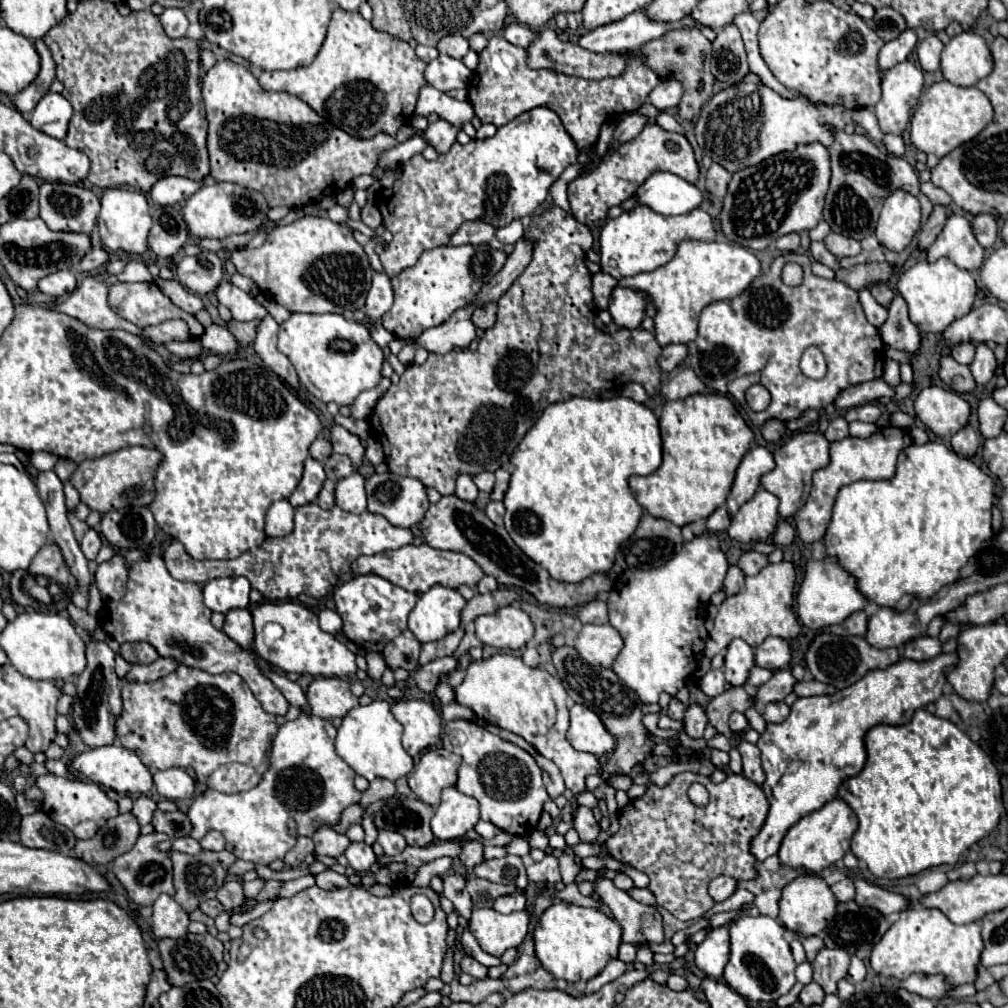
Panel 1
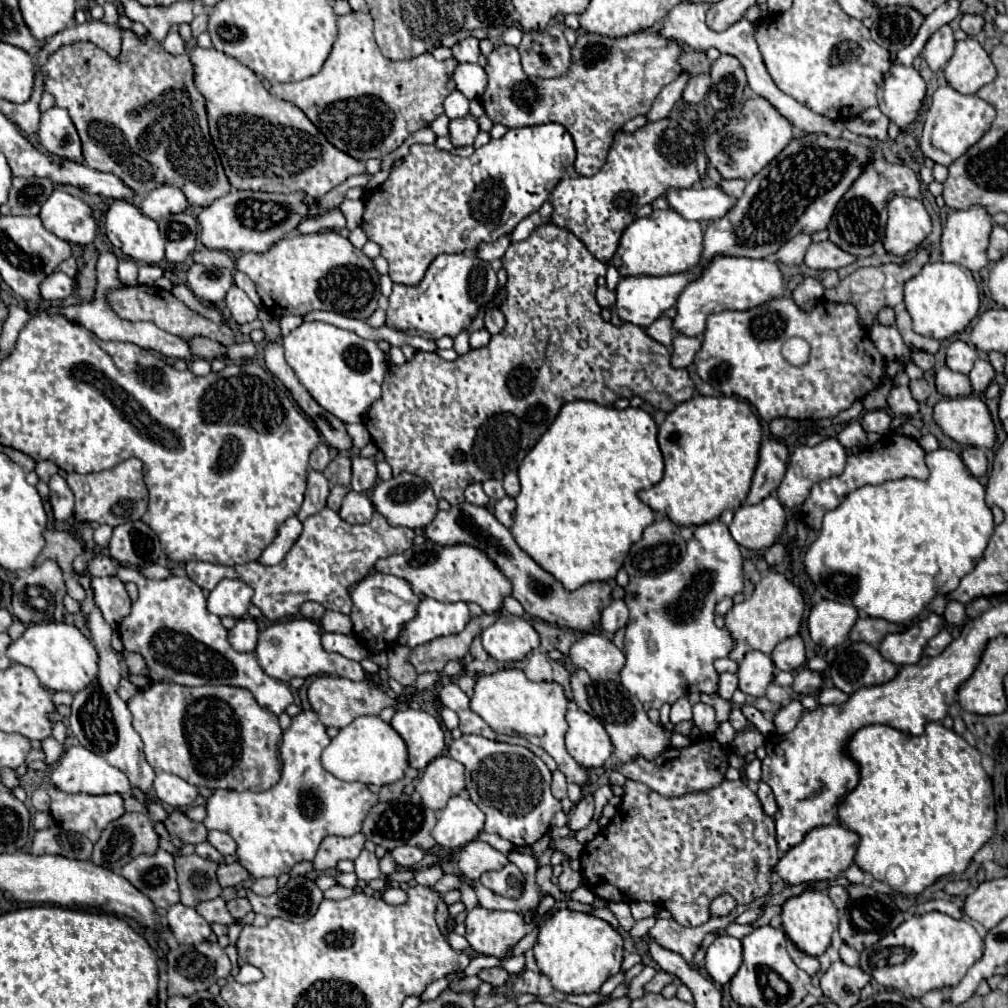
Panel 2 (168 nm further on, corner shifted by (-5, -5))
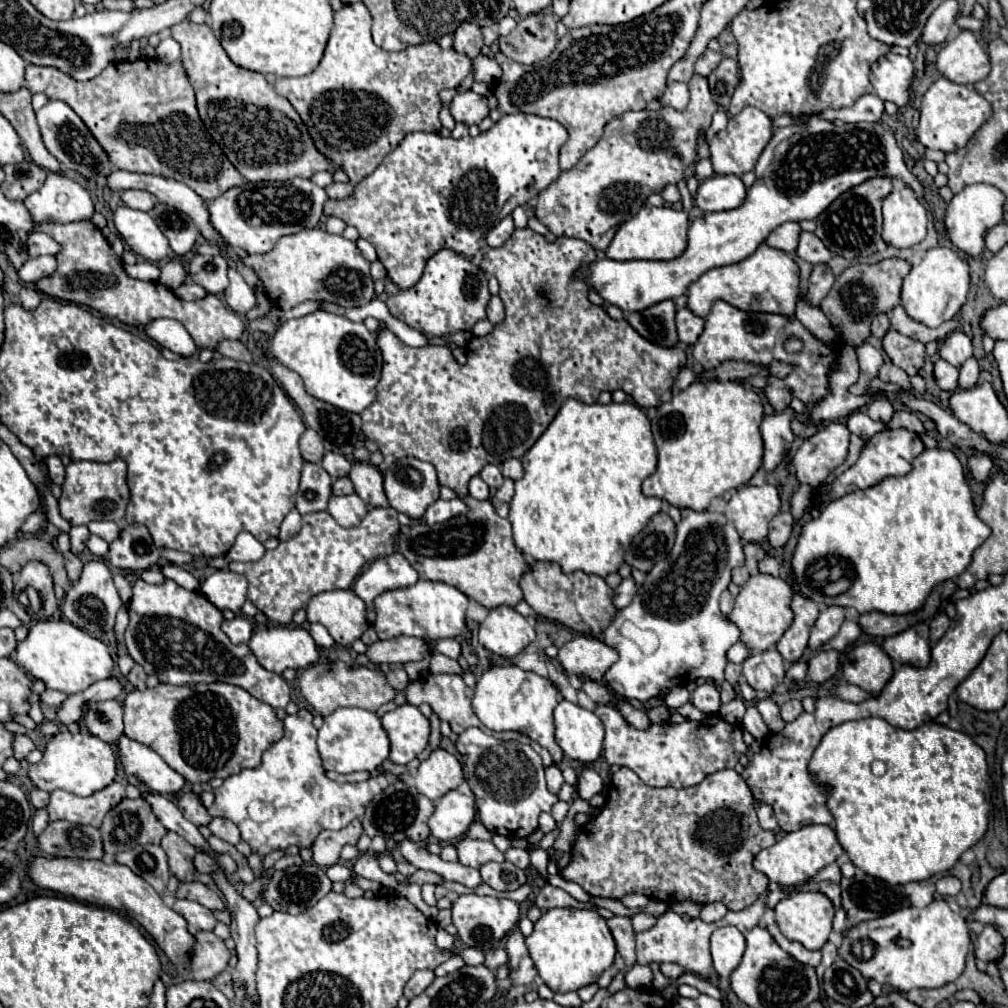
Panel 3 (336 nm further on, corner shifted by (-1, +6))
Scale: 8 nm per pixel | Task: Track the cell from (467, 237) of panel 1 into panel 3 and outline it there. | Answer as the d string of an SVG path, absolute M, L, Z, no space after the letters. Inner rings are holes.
M505 217L499 225L495 225L495 227L487 233L487 245L489 245L489 247L501 247L501 245L511 237L513 231L515 231L513 219L511 219L511 217Z

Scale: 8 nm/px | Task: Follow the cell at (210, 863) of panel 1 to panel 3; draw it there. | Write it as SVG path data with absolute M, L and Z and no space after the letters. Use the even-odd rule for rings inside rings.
M167 833L161 839L161 847L165 849L167 857L169 857L169 871L181 881L195 881L197 871L193 869L193 857L197 853L197 849L193 845L189 845L181 835L177 833Z

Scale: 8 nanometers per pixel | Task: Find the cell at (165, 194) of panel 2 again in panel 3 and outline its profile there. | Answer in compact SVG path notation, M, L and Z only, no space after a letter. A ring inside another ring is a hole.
M121 191L121 201L139 211L151 211L153 205L157 205L157 197L153 197L149 191Z

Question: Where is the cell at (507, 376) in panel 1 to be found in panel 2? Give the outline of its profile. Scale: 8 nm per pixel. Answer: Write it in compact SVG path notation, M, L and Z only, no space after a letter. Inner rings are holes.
M543 224L537 226L537 230L521 242L513 242L507 250L507 254L501 258L503 268L507 270L507 286L505 286L505 300L499 306L499 310L503 312L507 324L503 328L501 334L495 334L491 338L491 342L479 350L471 350L463 356L459 356L455 362L447 362L437 354L429 354L429 352L415 352L413 360L397 366L393 364L383 380L383 396L381 400L377 400L365 420L365 428L371 434L373 444L385 454L385 462L393 468L393 476L401 474L401 472L411 472L417 474L425 480L429 480L431 488L435 490L437 498L445 498L449 504L463 504L465 502L465 488L473 482L485 482L489 478L497 478L501 480L503 474L513 472L519 468L519 464L523 462L523 458L527 456L527 452L537 444L537 440L547 432L547 428L553 424L555 416L559 414L561 406L569 400L591 400L597 404L605 404L611 406L617 398L627 398L631 400L633 396L643 398L645 402L649 402L655 410L663 410L663 412L671 412L677 404L689 400L695 392L695 384L689 378L689 372L683 368L673 368L671 366L671 352L663 346L657 344L653 338L649 338L645 334L643 328L625 322L623 326L613 326L609 322L605 322L601 318L601 306L595 300L595 290L597 290L597 278L599 274L607 272L607 264L601 264L587 248L585 244L581 244L581 240L577 240L569 230L565 228L557 228L553 224Z

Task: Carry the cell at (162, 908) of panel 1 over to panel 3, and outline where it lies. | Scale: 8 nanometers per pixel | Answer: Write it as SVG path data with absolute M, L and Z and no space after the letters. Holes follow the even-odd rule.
M175 899L173 911L177 911L177 913L187 921L189 933L197 933L197 931L201 931L201 929L213 931L215 923L217 923L217 919L213 917L213 913L211 913L209 909L205 909L203 905L195 903L195 901Z

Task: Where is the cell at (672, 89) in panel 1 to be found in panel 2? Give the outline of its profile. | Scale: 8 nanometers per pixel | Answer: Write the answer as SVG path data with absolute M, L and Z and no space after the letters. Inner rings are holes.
M707 72L693 76L683 92L683 102L685 104L699 104L705 98L709 86L711 86L711 76Z

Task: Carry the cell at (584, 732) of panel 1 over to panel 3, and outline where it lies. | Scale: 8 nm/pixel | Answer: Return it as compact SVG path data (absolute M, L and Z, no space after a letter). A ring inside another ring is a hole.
M563 699L555 707L555 739L565 755L581 763L591 763L603 749L601 719L593 711Z

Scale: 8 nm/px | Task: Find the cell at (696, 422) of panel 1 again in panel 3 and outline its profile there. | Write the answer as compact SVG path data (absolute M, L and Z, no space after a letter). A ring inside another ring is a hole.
M695 381L687 389L673 395L671 401L657 407L657 417L653 419L653 435L659 451L657 471L643 481L643 495L659 497L677 509L705 511L715 497L723 497L727 491L747 483L755 471L761 467L763 439L759 425L763 419L763 405L755 391L745 389L739 383Z

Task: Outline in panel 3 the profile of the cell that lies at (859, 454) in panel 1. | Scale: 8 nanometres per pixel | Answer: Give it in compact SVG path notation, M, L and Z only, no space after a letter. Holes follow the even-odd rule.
M883 429L881 433L875 433L863 447L859 459L855 465L851 465L847 471L843 471L841 475L837 475L833 479L833 483L823 483L817 487L815 497L813 497L813 505L823 509L829 501L843 497L845 493L851 493L855 489L867 489L877 485L881 479L889 477L889 475L907 475L913 469L913 459L925 449L923 441L919 439L917 433L911 433L907 429Z

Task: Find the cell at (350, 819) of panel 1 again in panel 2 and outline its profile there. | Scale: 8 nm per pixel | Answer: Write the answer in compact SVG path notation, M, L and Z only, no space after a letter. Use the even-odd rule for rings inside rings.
M401 794L399 798L391 800L391 802L383 802L383 804L377 804L365 824L363 824L363 834L367 840L371 840L373 844L377 846L383 846L385 850L393 850L397 846L403 846L403 844L409 844L409 846L417 846L421 850L431 850L435 846L435 840L431 836L431 830L437 822L437 816L433 810L429 810L427 806L423 804L417 804L411 800L411 796L407 794Z

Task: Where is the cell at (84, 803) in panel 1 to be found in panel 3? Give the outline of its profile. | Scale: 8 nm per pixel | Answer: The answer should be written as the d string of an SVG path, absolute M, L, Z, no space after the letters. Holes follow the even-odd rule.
M117 781L89 797L77 797L69 791L55 789L51 791L47 813L51 821L65 819L71 823L99 827L107 811L113 809L121 799L125 799L125 787Z

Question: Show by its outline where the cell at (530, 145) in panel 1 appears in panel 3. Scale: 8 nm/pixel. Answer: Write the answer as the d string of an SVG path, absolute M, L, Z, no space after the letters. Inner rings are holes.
M529 113L503 115L489 131L477 137L451 139L439 133L409 133L397 149L355 187L353 197L345 201L329 199L325 213L357 227L359 235L375 247L379 261L387 269L387 277L399 289L409 289L421 279L425 263L439 249L447 247L465 257L473 257L485 245L485 235L493 225L555 181L561 173L559 149L565 145L567 137L567 129L559 121Z

